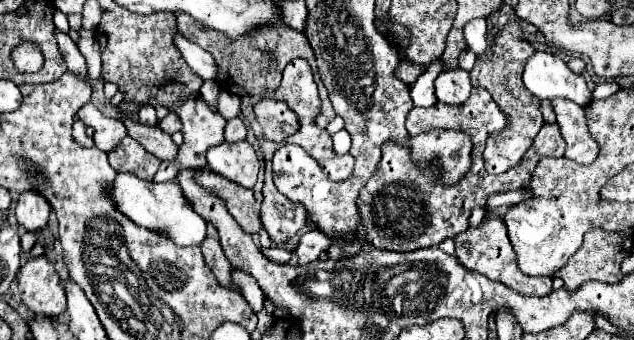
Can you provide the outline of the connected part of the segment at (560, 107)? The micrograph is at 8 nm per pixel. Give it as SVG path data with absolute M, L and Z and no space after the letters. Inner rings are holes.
M557 98L553 100L553 110L557 114L557 124L567 142L565 156L579 164L593 162L597 158L599 146L589 136L589 130L585 124L585 106L573 104L571 100Z

